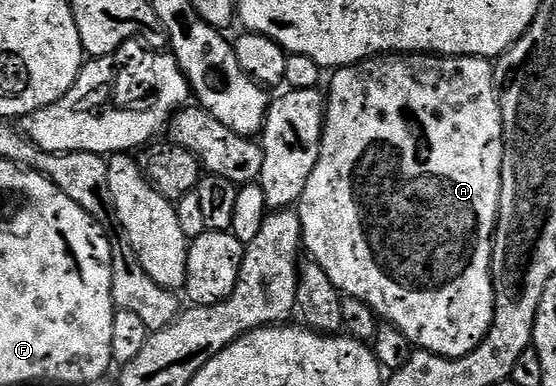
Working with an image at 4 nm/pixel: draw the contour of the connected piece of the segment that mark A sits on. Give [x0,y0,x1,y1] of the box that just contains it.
[296,53,504,359]

